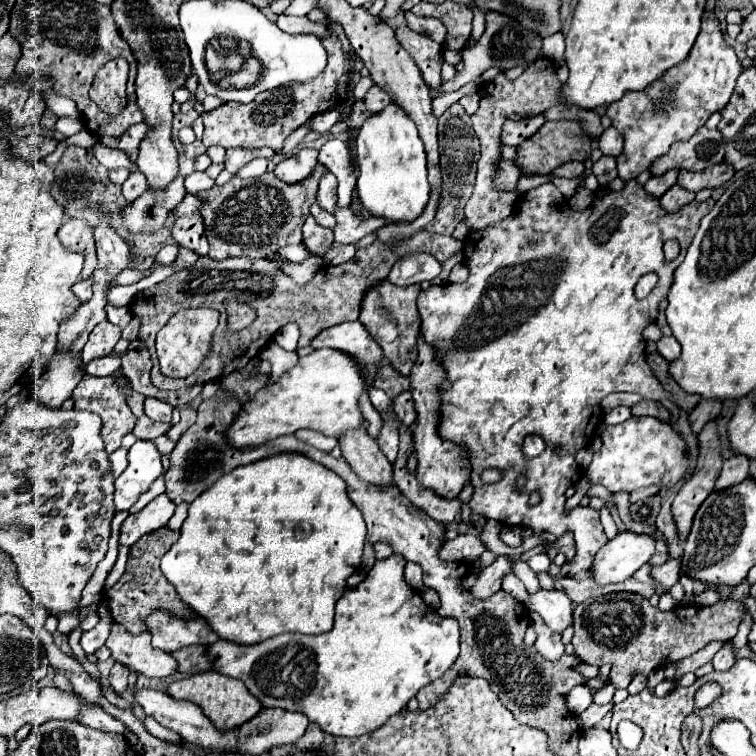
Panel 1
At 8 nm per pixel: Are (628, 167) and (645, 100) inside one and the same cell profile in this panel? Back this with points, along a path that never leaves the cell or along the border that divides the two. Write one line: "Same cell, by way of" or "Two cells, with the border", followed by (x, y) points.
Same cell, by way of (648, 136)

